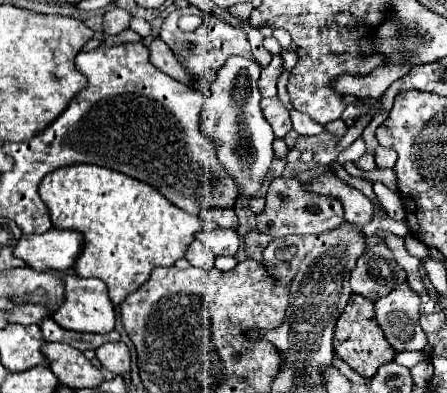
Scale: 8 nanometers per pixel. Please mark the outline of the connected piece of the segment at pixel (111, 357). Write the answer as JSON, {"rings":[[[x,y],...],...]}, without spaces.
{"rings":[[[123,341],[117,343],[103,343],[99,349],[95,349],[97,359],[101,361],[101,365],[117,375],[123,375],[125,371],[129,371],[129,363],[131,363],[131,353],[129,347]]]}

